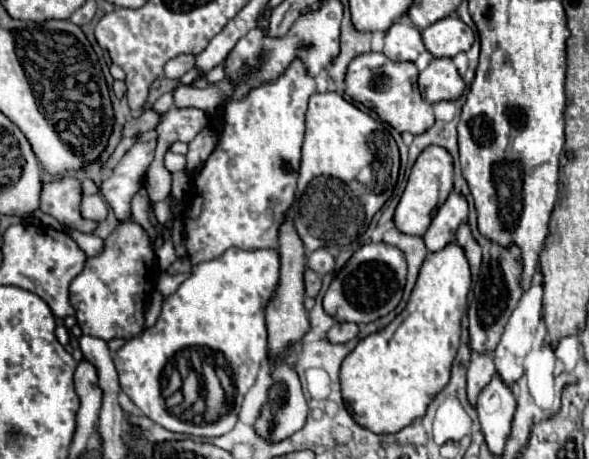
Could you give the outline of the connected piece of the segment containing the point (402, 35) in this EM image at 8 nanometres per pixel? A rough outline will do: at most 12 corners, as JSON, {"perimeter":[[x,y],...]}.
{"perimeter":[[395,22],[385,34],[383,54],[415,60],[425,50],[421,32]]}

